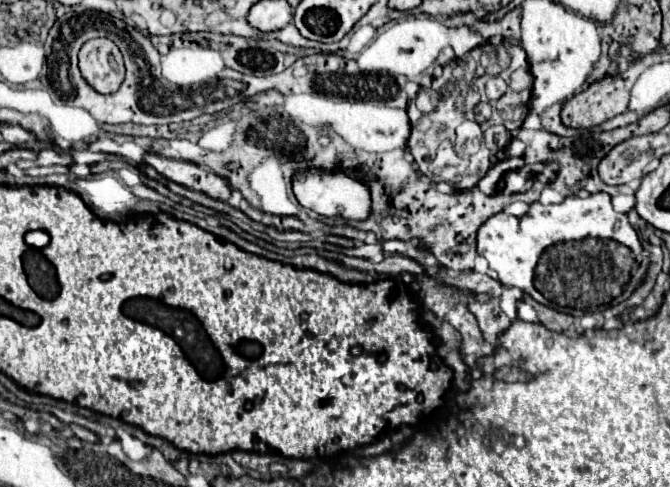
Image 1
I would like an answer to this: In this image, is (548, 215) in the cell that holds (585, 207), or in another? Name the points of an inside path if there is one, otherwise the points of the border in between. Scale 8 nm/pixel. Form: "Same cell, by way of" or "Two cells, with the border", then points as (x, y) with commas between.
Same cell, by way of (565, 212)

